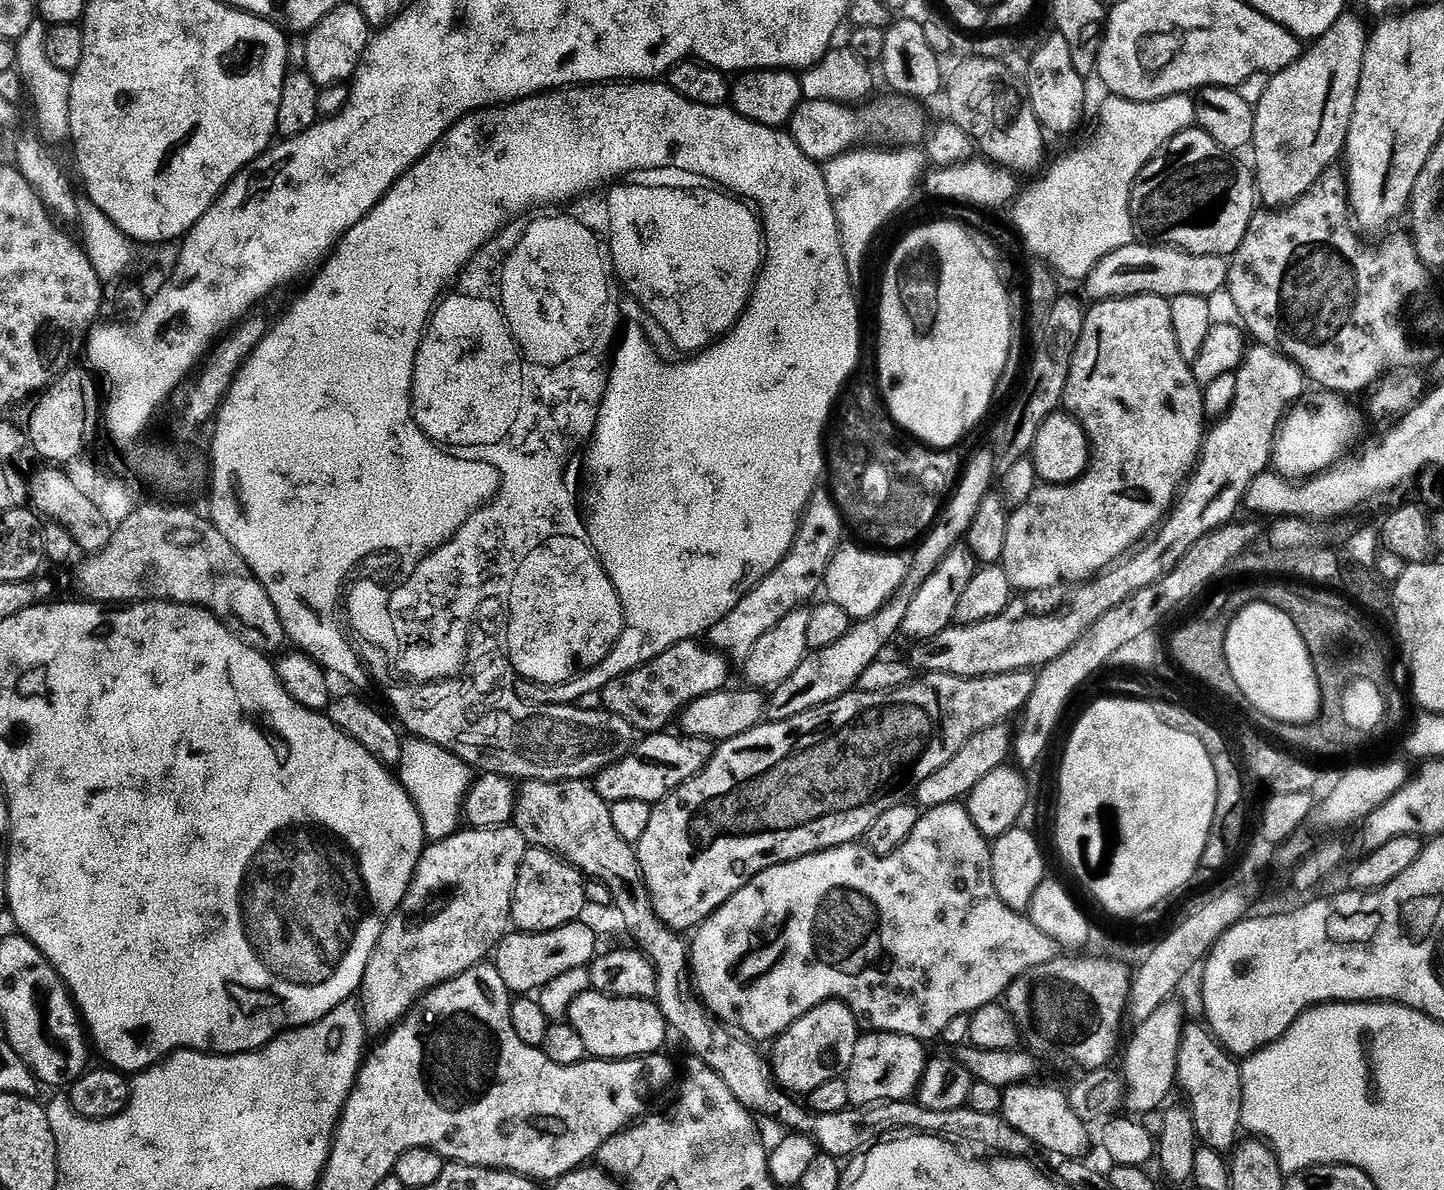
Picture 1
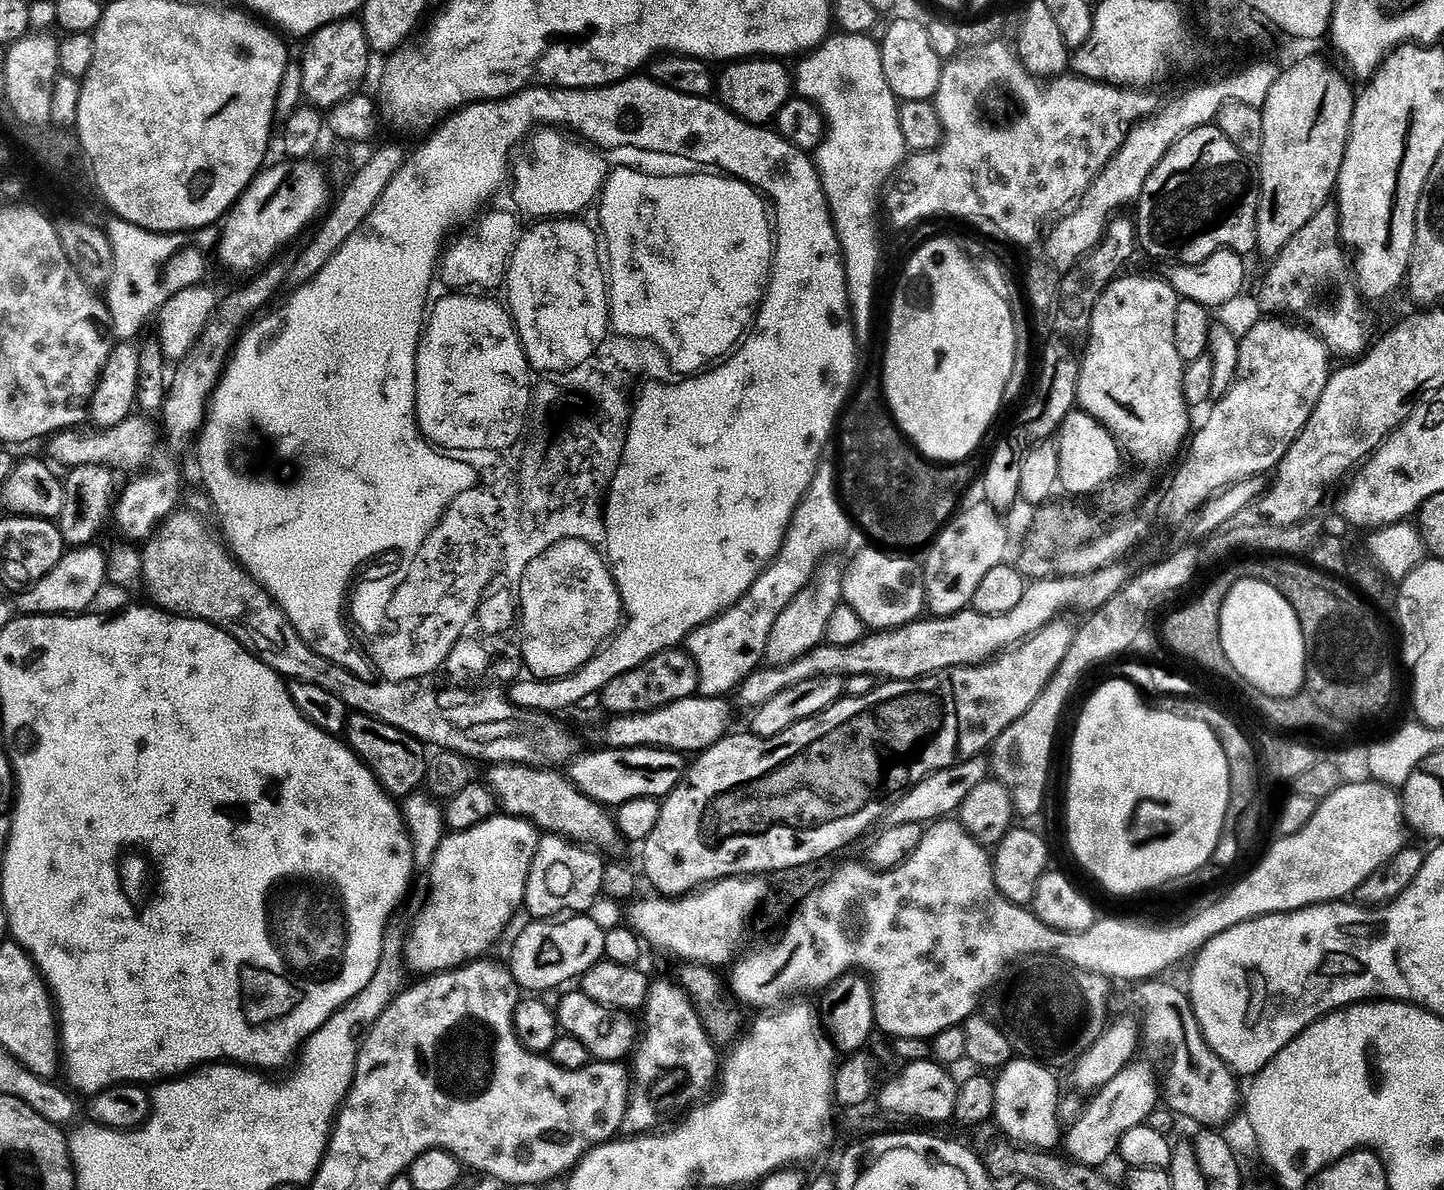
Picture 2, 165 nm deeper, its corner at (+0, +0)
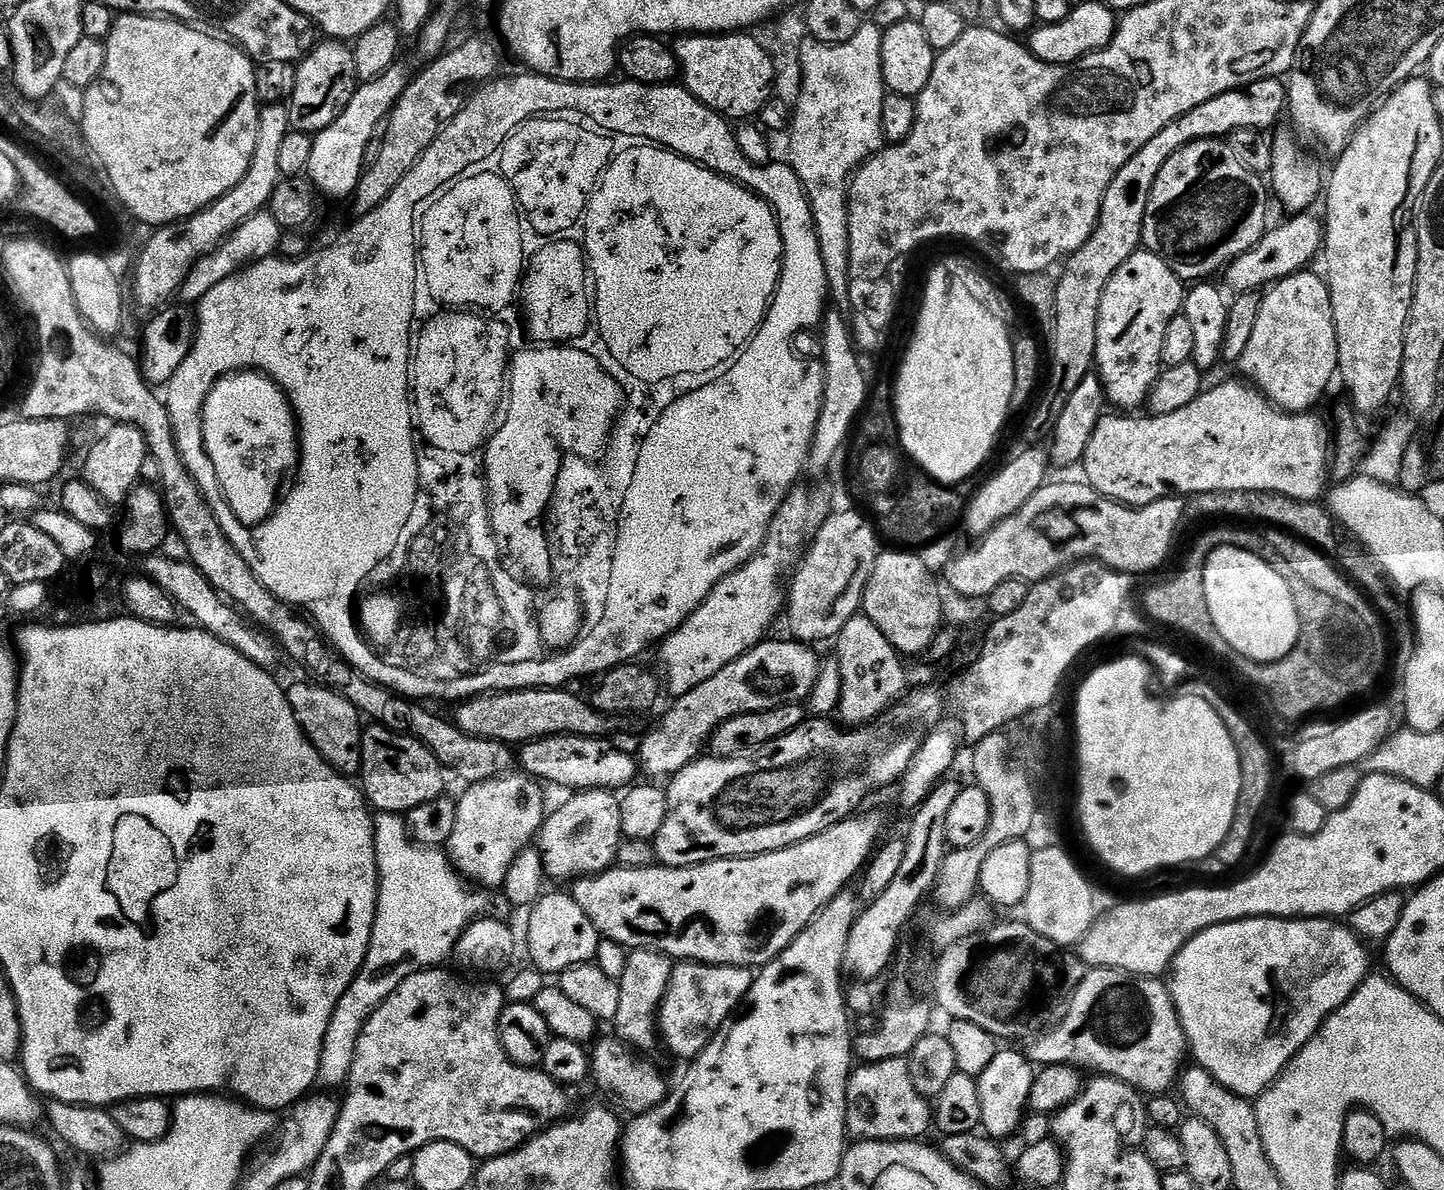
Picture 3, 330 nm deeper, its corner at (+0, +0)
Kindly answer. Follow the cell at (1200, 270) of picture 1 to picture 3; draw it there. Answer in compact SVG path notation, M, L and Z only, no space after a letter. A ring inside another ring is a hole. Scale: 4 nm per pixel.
M1296 214L1285 224L1269 227L1263 238L1246 254L1232 261L1226 269L1228 284L1236 294L1256 294L1267 289L1278 280L1303 272L1309 267L1312 259L1319 257L1324 243L1324 225L1312 214Z

